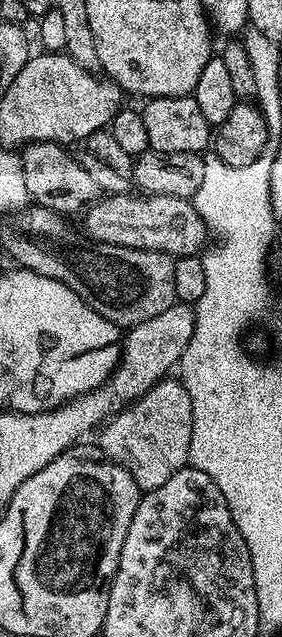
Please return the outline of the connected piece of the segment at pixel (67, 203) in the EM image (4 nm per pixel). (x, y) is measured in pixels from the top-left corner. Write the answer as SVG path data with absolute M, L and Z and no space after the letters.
M27 143L21 148L24 165L24 181L28 184L28 193L37 206L57 211L59 215L73 216L73 211L81 212L87 205L99 198L100 192L92 173L84 169L77 158L69 155L61 143Z

